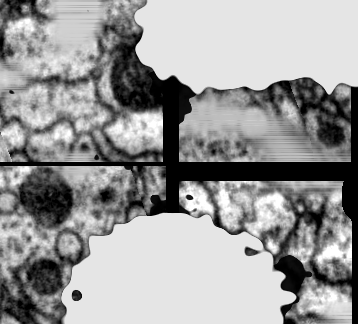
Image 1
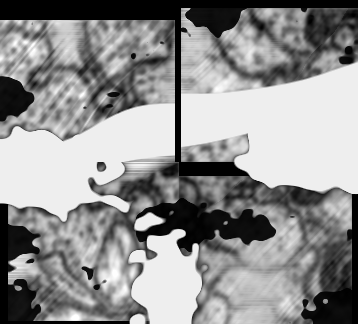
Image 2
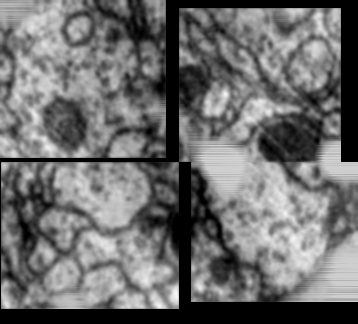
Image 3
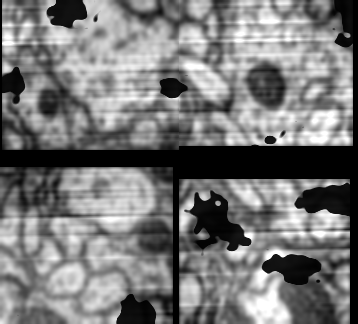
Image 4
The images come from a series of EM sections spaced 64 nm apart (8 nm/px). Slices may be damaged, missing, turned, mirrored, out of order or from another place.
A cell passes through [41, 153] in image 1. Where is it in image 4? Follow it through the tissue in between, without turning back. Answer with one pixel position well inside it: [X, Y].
[105, 292]

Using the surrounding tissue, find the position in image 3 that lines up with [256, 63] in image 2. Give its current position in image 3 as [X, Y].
[320, 183]

